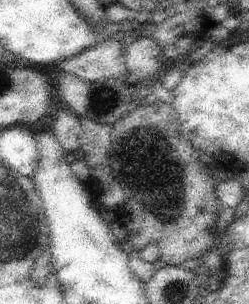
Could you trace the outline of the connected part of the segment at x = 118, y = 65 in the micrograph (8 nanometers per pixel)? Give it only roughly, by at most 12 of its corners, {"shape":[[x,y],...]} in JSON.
{"shape":[[123,32],[91,46],[59,68],[87,82],[123,82]]}

